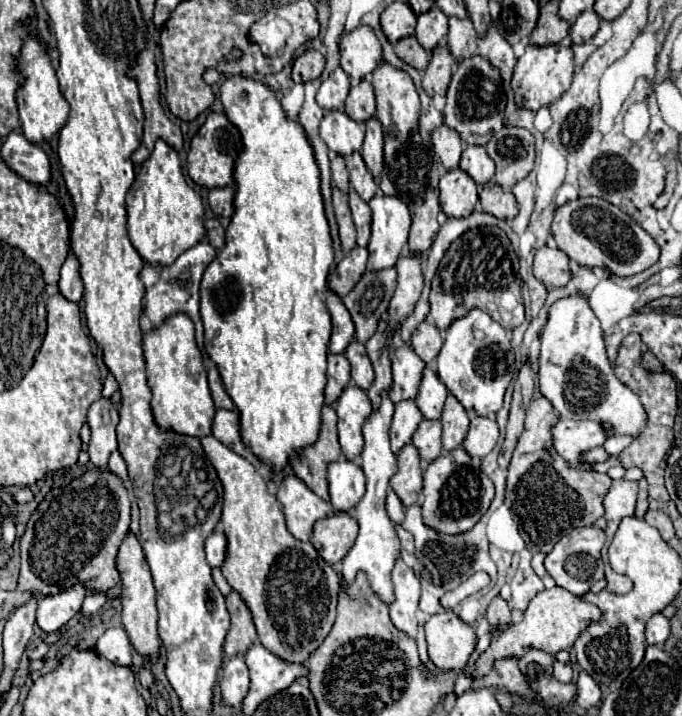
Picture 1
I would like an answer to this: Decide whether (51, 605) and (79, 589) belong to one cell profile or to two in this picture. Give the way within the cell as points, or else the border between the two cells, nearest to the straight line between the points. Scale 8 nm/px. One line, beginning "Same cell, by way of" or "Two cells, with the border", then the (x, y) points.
Same cell, by way of (67, 599)

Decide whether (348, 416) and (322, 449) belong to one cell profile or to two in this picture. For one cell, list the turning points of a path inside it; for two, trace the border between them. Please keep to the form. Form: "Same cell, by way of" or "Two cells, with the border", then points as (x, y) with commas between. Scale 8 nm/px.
Two cells, with the border (333, 406), (338, 416), (338, 439), (339, 444), (341, 445), (342, 455)

